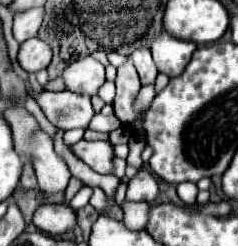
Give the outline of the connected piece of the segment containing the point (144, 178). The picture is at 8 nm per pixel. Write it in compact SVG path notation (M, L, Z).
M138 169L138 173L128 181L126 199L128 201L152 201L158 195L158 181L156 177L146 169Z

